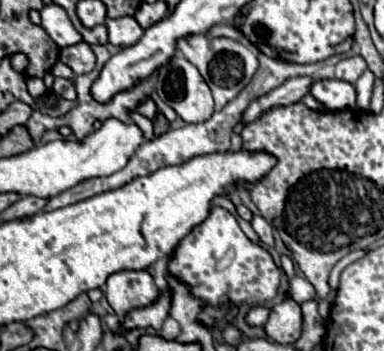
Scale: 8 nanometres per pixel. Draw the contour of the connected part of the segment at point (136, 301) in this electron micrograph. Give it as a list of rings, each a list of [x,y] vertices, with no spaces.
[[[117,271],[107,277],[107,301],[117,315],[135,307],[147,307],[159,295],[153,277],[147,271]]]

